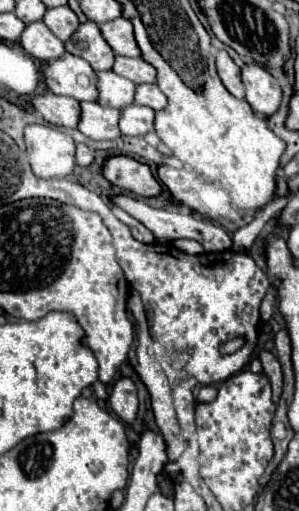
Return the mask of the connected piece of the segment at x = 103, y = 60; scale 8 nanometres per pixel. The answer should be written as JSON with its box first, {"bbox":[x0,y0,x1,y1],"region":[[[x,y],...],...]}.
{"bbox":[64,21,114,71],"region":[[[94,21],[82,23],[76,33],[64,43],[64,47],[68,53],[86,59],[94,71],[108,71],[114,63],[114,53],[102,39],[100,27]]]}

